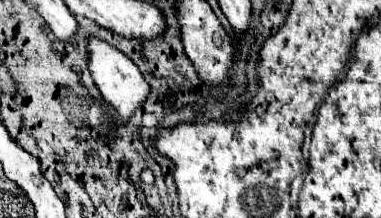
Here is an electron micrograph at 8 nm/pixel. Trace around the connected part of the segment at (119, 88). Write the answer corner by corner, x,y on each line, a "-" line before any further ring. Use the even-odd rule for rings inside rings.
90,39
90,71
92,71
92,79
96,83
96,87
100,89
102,97
116,109
118,113
118,121
122,125
128,125
132,115
136,113
136,109
140,109
148,97
150,97
150,85
146,83
144,75
140,73
140,69
118,49
110,47
108,43
100,41
100,39

